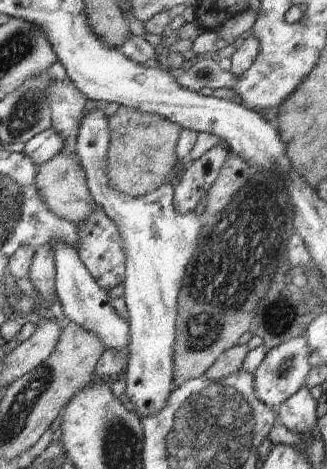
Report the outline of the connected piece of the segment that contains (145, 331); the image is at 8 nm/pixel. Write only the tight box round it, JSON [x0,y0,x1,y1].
[75,107,208,417]

